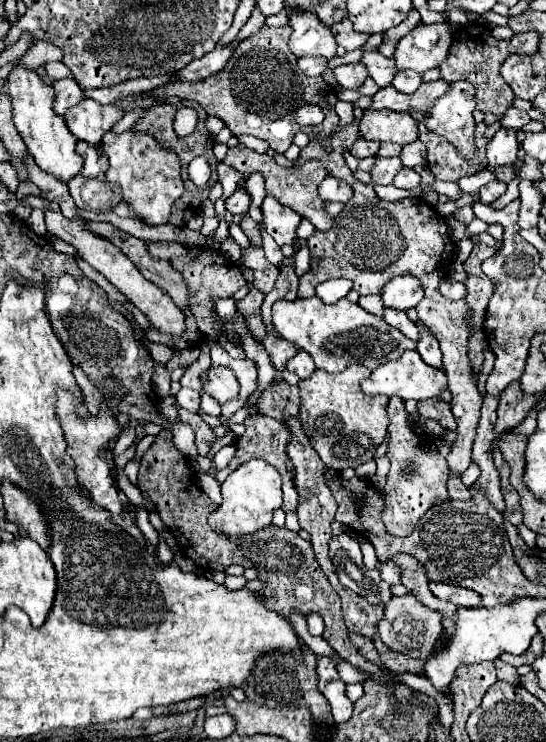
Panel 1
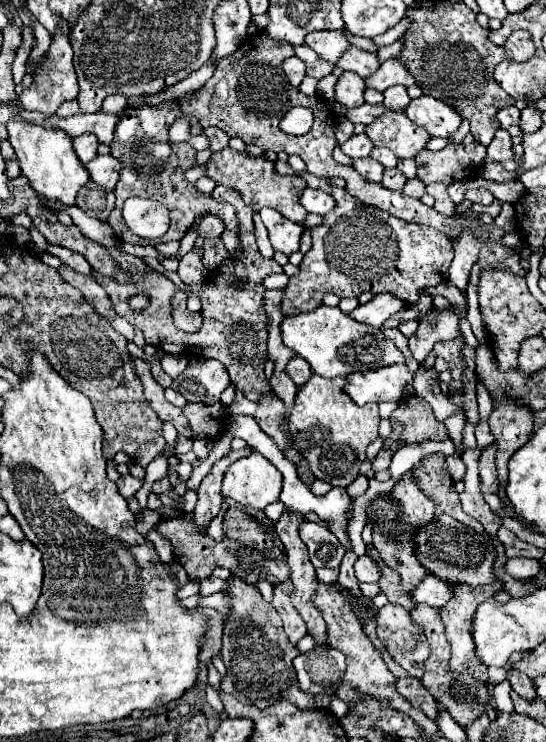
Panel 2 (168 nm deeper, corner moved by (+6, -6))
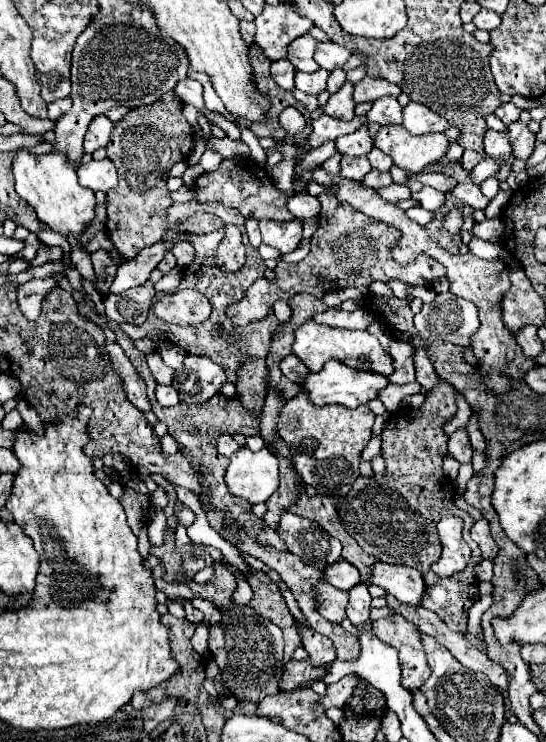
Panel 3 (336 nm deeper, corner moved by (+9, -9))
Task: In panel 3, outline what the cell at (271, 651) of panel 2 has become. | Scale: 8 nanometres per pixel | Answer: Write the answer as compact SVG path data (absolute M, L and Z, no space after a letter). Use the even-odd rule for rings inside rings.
M223 560L215 562L215 574L211 582L207 584L187 584L193 596L201 596L209 602L213 602L221 614L223 614L223 628L225 628L225 640L227 640L227 652L229 652L229 664L227 670L221 672L221 678L225 680L225 688L231 690L239 698L247 698L255 704L261 702L267 694L279 692L279 678L283 672L283 632L269 620L257 616L249 606L237 606L231 602L231 594L237 588L235 574L225 566Z

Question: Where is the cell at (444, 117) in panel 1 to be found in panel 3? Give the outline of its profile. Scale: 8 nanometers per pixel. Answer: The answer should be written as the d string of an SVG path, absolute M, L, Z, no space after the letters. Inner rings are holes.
M409 102L403 108L403 128L413 136L421 136L429 132L445 132L449 128L449 122L431 108L417 102Z

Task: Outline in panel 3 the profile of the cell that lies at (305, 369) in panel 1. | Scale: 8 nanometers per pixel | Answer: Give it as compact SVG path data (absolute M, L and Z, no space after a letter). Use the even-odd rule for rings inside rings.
M289 354L287 358L283 358L283 360L279 362L279 368L281 368L283 376L287 376L291 382L297 382L297 380L305 378L305 374L309 372L309 370L305 368L305 364L303 364L295 354Z

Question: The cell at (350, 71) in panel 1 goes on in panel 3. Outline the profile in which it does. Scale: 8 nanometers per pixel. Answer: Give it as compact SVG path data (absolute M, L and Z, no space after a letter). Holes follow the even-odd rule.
M345 82L335 94L331 94L329 102L325 104L323 112L331 118L337 118L337 120L353 120L353 108L355 108L355 102L353 102L353 84Z

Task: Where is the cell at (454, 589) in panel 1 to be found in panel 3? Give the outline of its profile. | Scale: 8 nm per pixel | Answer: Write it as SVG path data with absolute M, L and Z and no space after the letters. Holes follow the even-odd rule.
M375 562L373 572L369 576L369 584L381 586L385 592L395 596L403 604L421 604L421 596L425 592L425 582L415 568L395 566Z

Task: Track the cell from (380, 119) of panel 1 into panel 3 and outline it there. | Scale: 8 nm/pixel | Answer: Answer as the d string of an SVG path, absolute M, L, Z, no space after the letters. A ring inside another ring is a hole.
M381 126L375 146L393 158L393 164L407 172L421 172L425 166L441 160L449 150L445 134L411 136L403 126Z

